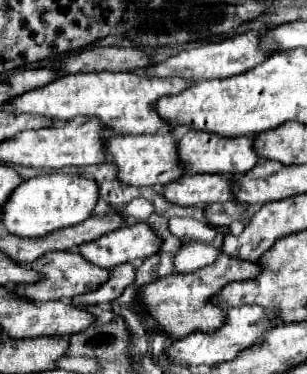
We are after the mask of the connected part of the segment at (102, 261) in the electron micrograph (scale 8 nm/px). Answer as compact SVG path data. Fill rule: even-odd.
M146 223L128 225L100 237L98 241L80 245L78 251L90 263L104 269L114 269L122 263L136 265L158 251L158 235L154 235Z

